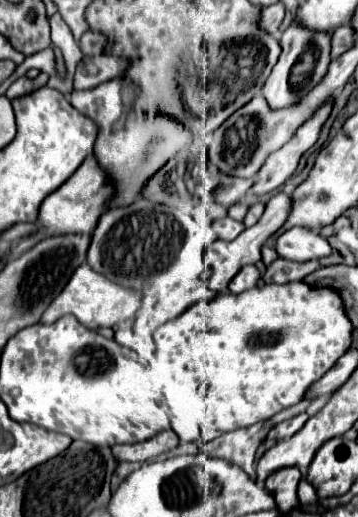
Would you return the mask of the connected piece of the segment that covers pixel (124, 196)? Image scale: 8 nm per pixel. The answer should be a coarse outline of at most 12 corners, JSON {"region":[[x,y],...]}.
{"region":[[117,77],[71,91],[97,125],[111,207],[133,203],[193,133],[143,117]]}

